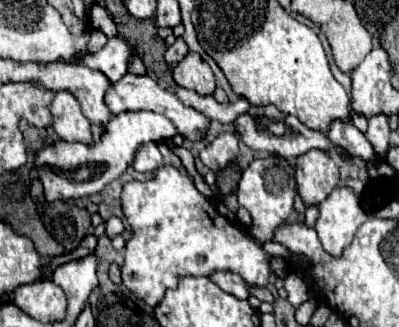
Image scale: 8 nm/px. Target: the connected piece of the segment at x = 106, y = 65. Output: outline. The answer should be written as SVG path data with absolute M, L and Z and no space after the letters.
M115 35L115 37L109 37L107 45L99 53L93 53L87 59L79 59L71 63L81 63L81 65L87 65L89 69L97 69L105 73L113 83L117 83L129 73L131 57L133 57L131 45L123 37Z

